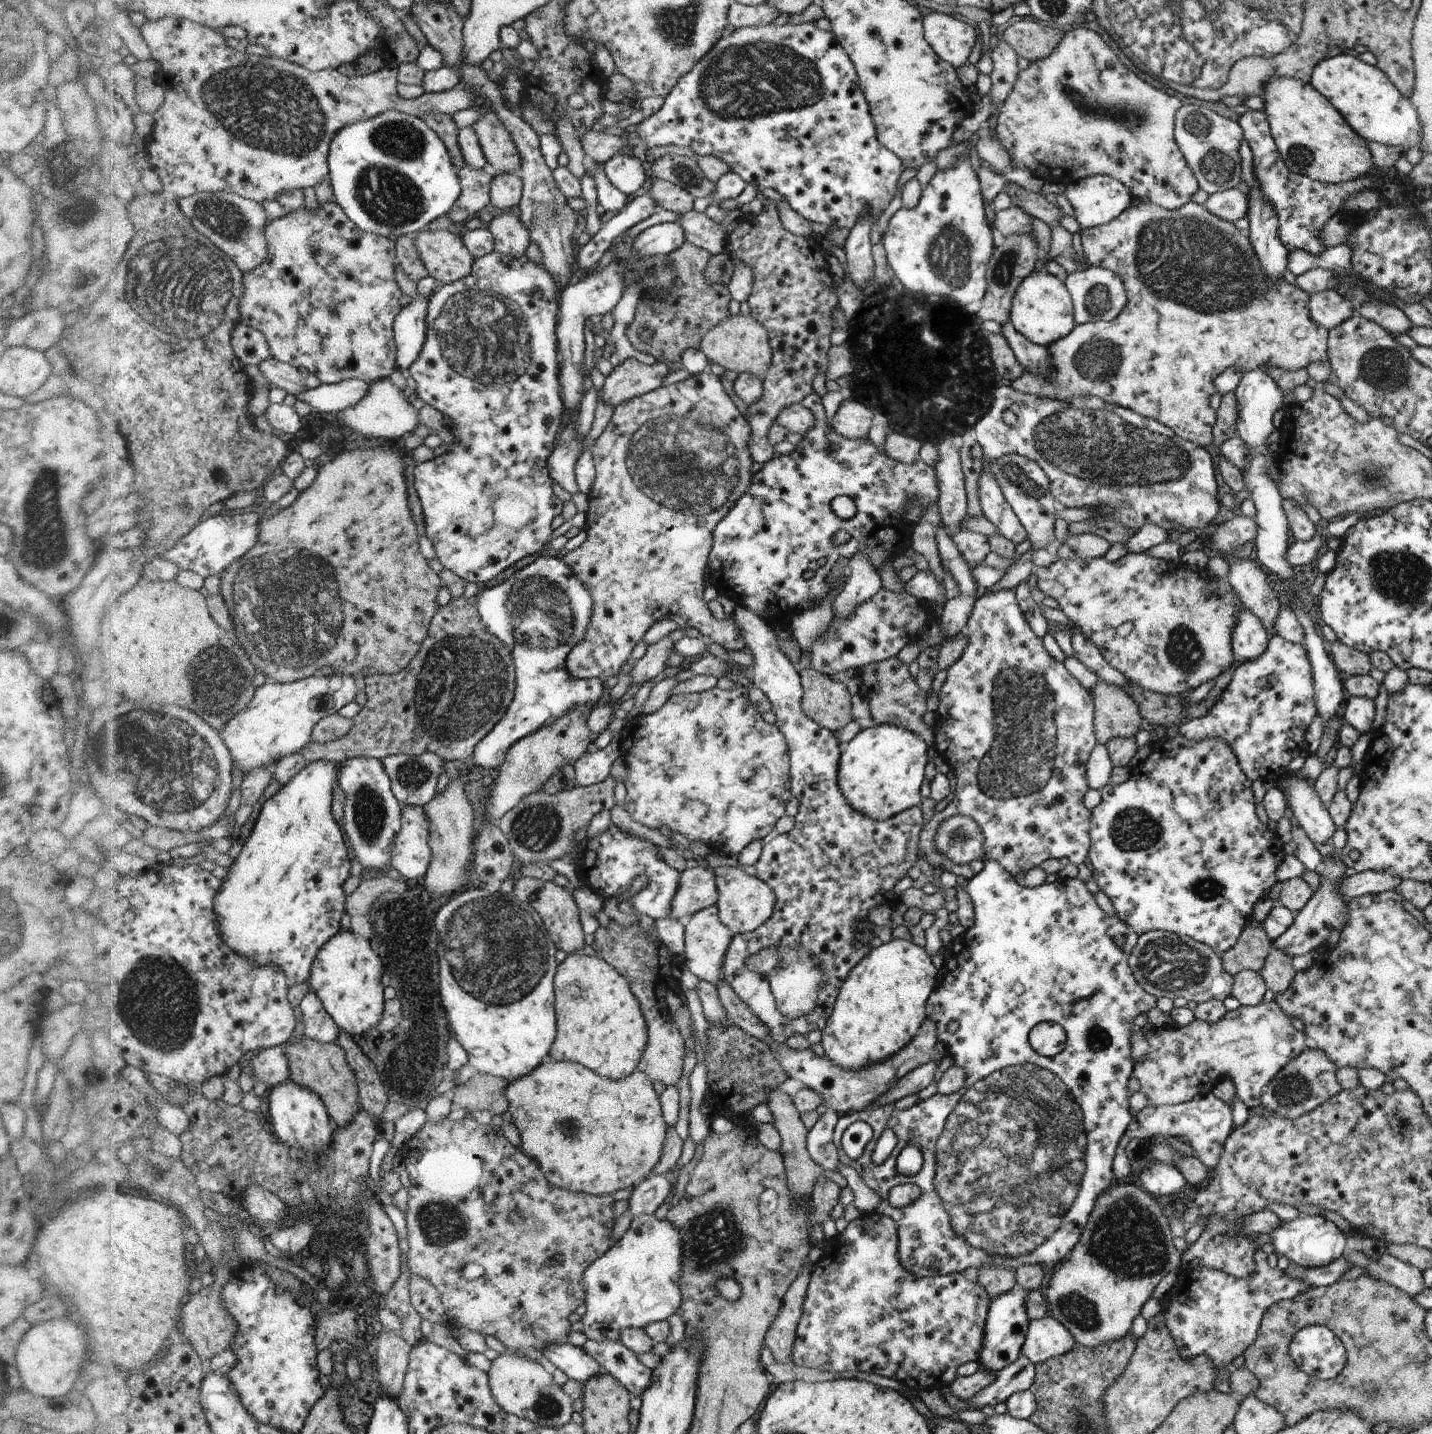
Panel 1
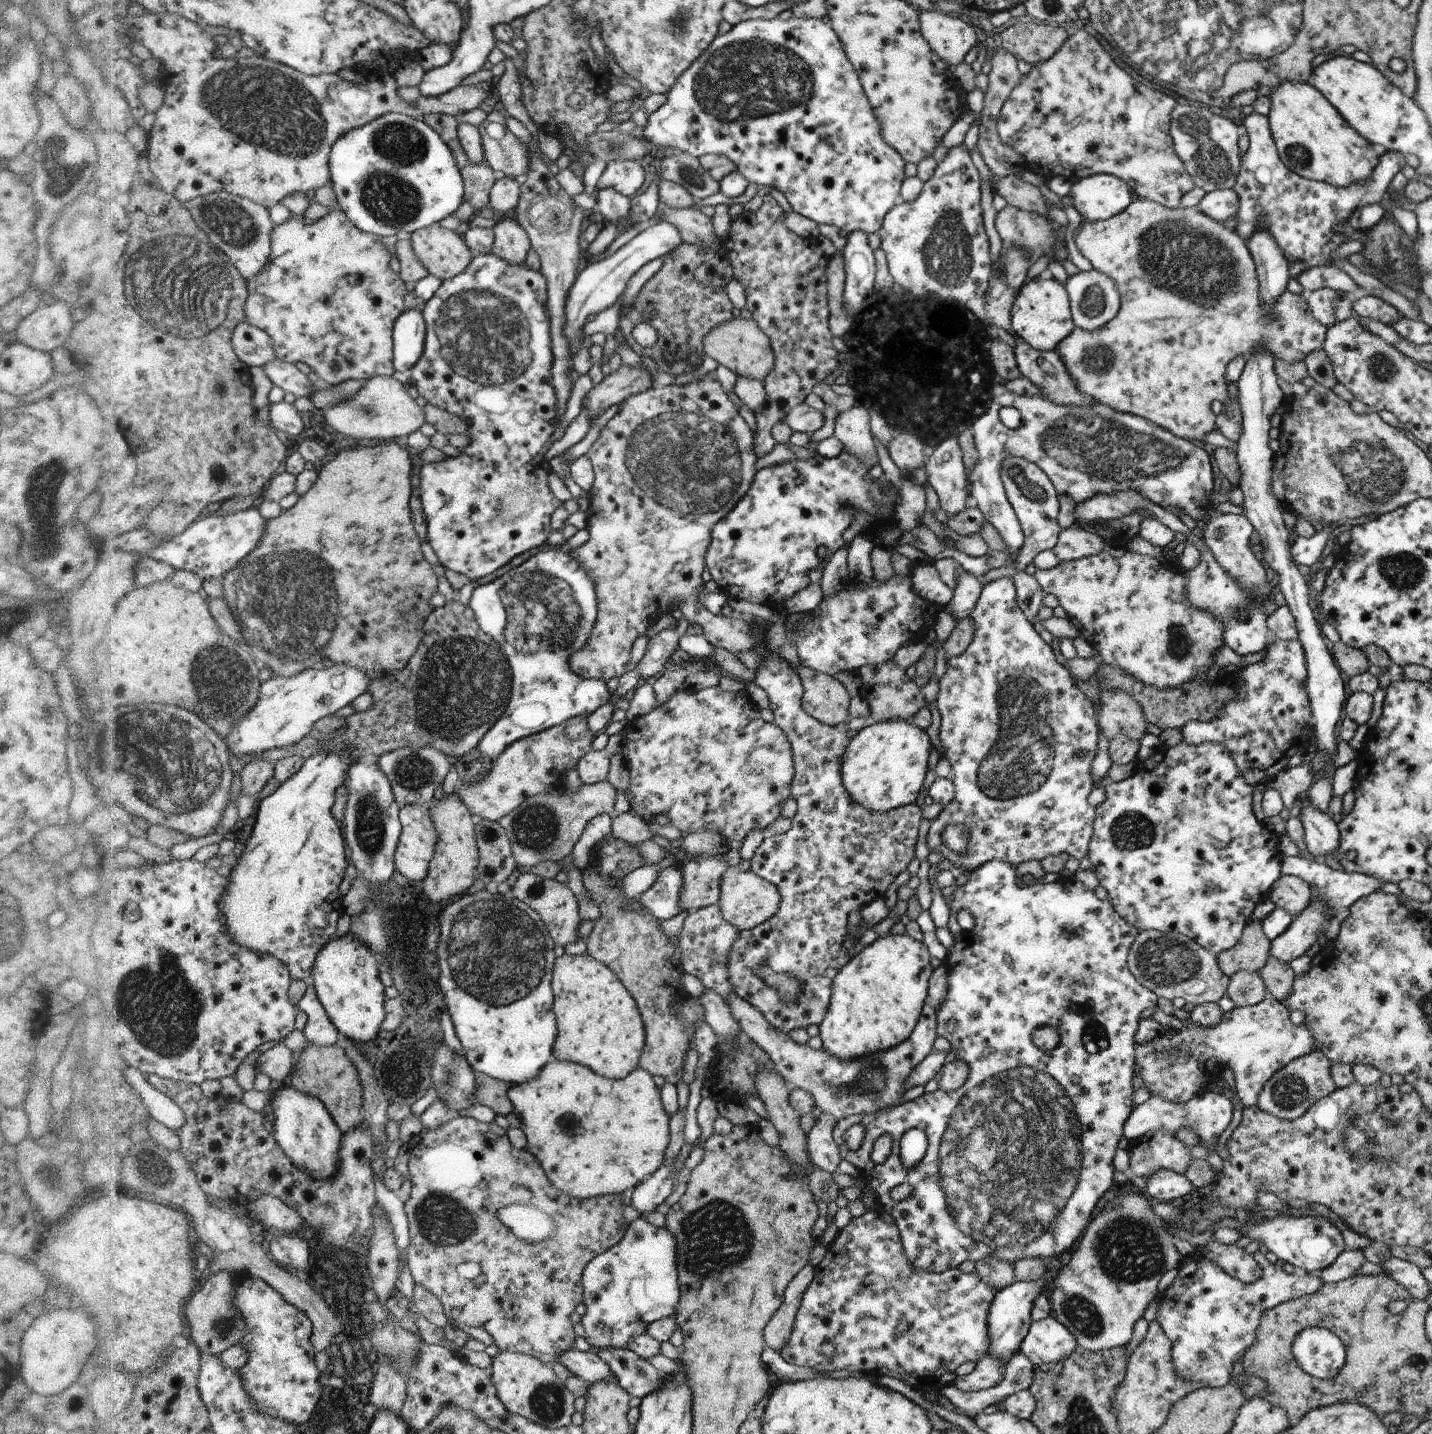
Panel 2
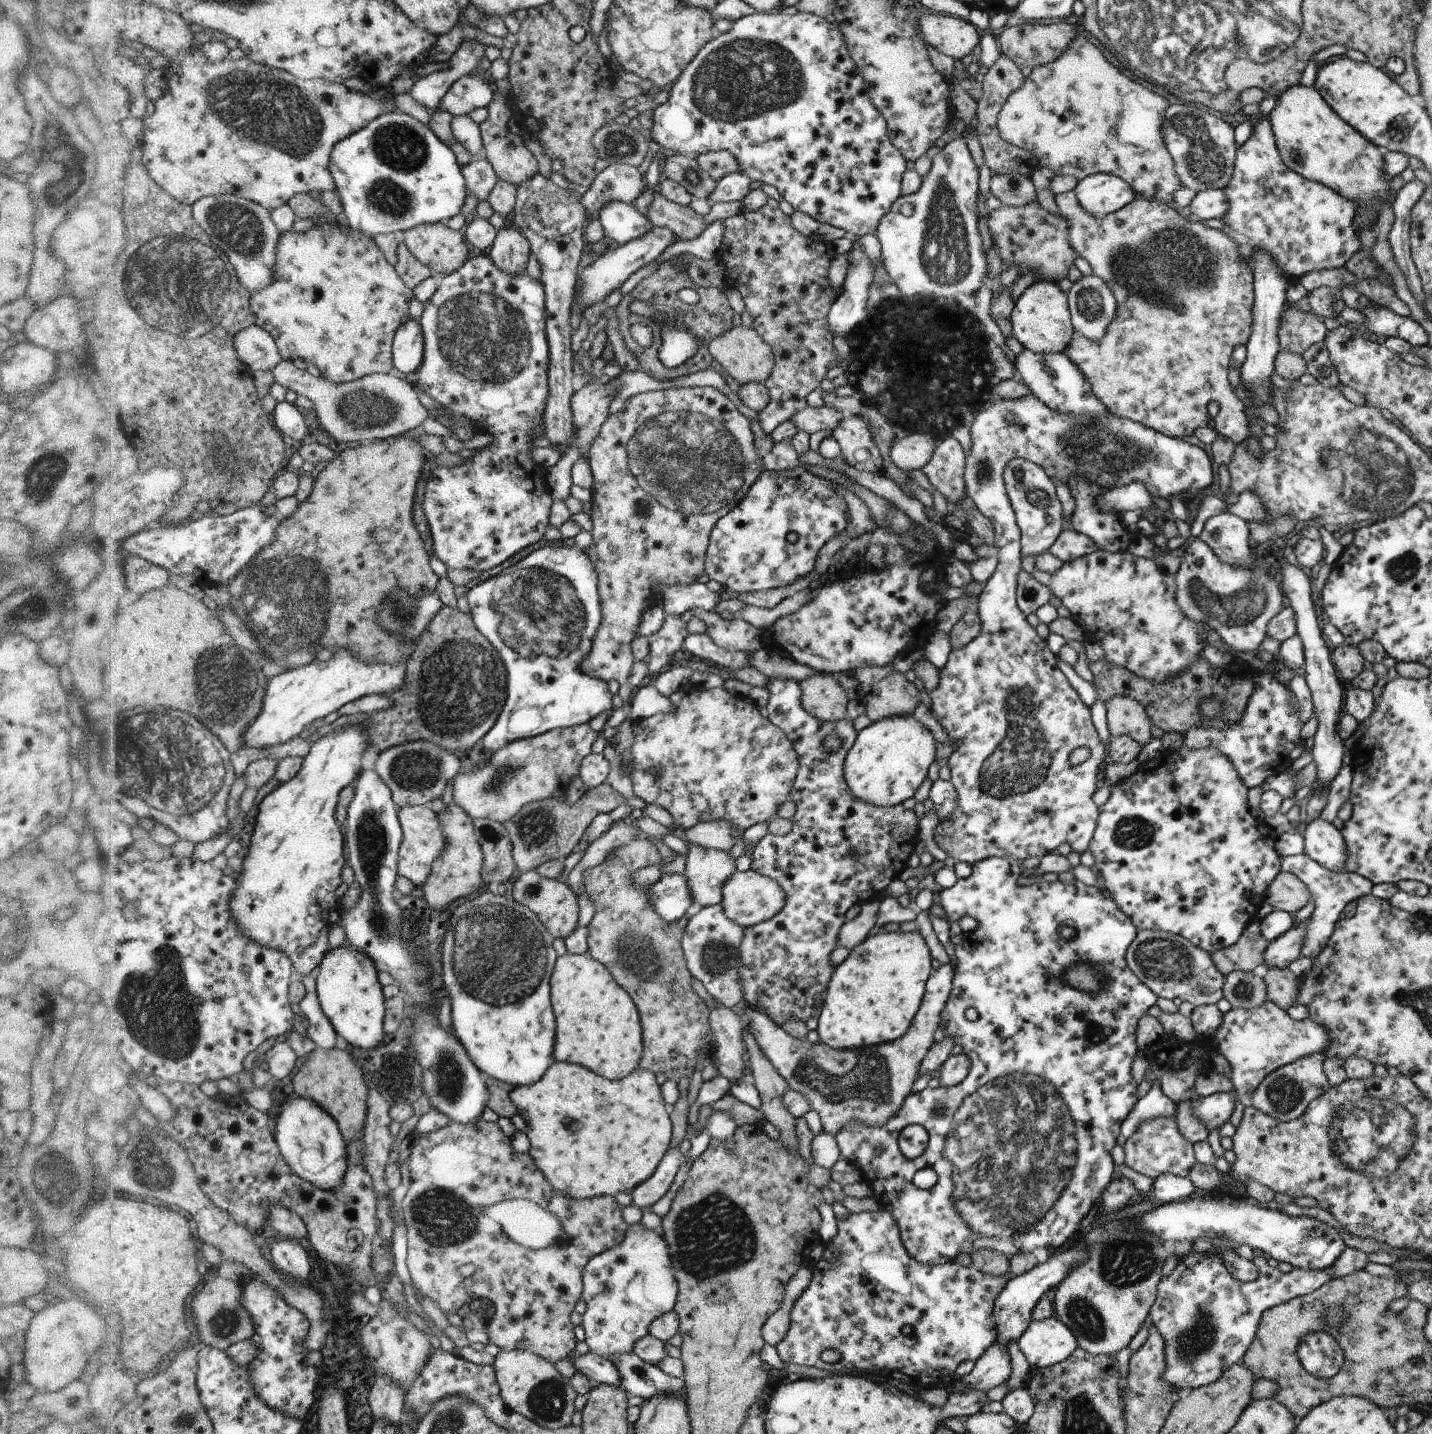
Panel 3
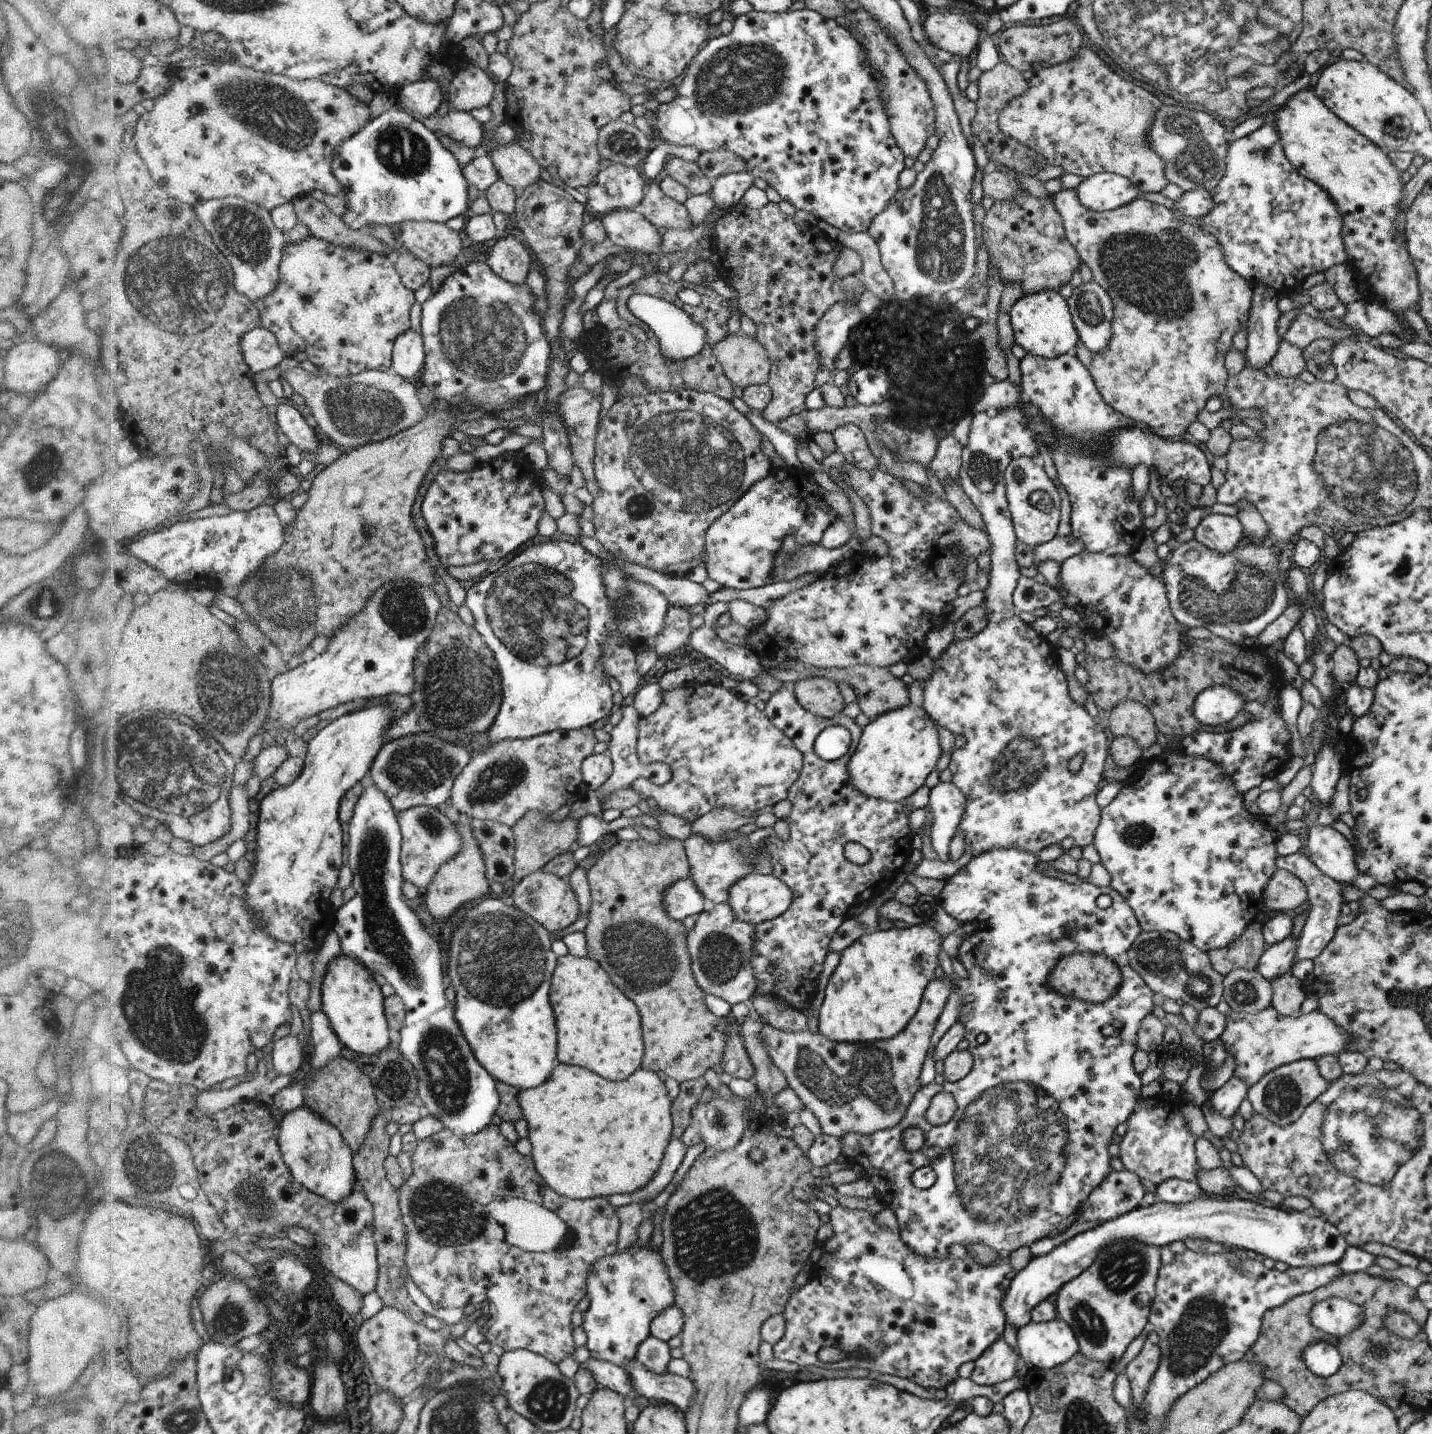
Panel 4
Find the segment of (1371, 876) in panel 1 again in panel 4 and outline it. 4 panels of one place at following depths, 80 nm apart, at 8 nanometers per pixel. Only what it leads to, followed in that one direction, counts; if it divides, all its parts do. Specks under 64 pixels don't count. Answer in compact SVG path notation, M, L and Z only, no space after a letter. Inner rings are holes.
M1294 853L1291 855L1280 855L1277 860L1278 869L1286 869L1294 873L1307 888L1307 902L1311 906L1310 914L1302 928L1299 938L1297 940L1298 946L1295 956L1295 962L1302 959L1314 960L1318 956L1335 935L1336 929L1340 926L1344 920L1340 906L1344 902L1342 895L1343 885L1352 885L1356 888L1366 892L1366 890L1372 890L1377 885L1377 881L1374 877L1368 875L1358 875L1355 879L1352 879L1349 884L1344 882L1339 883L1337 880L1331 879L1326 873L1323 873L1312 861L1310 857L1307 857L1303 853Z

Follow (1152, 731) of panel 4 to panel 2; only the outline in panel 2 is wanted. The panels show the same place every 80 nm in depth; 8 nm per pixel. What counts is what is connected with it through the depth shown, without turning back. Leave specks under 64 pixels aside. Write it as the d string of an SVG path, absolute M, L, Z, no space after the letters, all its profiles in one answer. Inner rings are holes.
M1103 690L1099 698L1098 724L1102 734L1112 740L1119 734L1139 741L1146 732L1144 710L1130 693Z

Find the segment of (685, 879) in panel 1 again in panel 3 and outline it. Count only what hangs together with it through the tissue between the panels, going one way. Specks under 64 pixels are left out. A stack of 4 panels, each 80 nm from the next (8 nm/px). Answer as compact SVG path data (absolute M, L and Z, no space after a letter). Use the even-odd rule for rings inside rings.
M689 846L683 875L688 881L693 901L702 907L721 904L725 882L738 871L730 851Z

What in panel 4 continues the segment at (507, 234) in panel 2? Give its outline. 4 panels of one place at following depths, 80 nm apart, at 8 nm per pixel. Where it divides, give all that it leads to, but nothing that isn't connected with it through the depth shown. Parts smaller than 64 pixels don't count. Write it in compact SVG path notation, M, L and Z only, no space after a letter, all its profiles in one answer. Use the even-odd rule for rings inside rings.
M514 234L501 235L489 253L487 263L498 276L511 283L524 283L527 280L532 255L527 246Z

